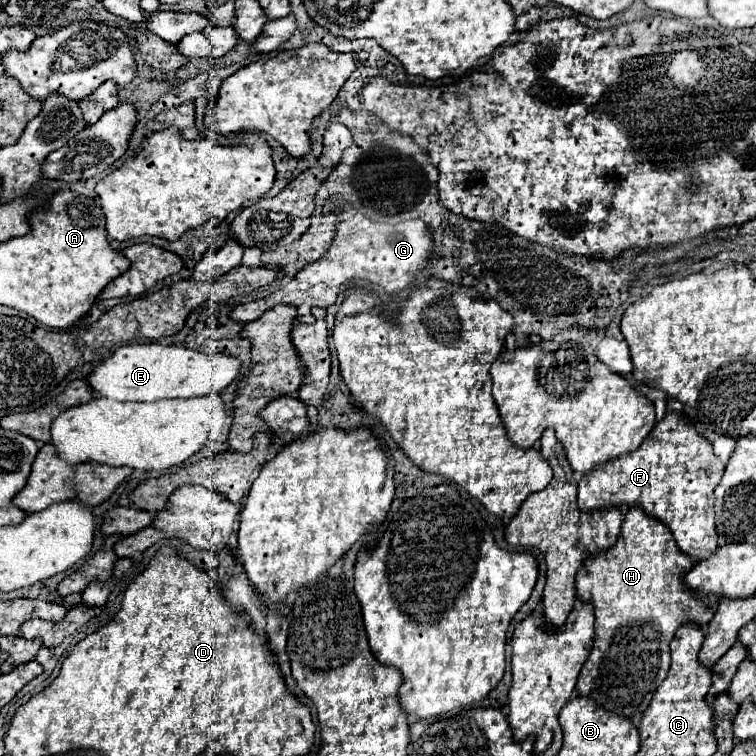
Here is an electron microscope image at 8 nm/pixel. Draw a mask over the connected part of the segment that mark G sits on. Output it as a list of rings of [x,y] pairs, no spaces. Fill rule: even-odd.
[[[344,205],[340,213],[336,213],[336,219],[338,219],[336,235],[330,243],[330,249],[326,249],[318,261],[308,263],[304,269],[300,269],[296,277],[276,293],[234,307],[230,317],[238,323],[250,323],[258,319],[266,309],[284,303],[284,305],[296,305],[300,323],[312,323],[314,317],[310,309],[334,305],[338,289],[346,283],[354,283],[356,279],[380,285],[386,289],[386,293],[398,293],[414,285],[416,275],[426,267],[426,257],[432,251],[432,233],[426,229],[422,221],[412,219],[388,225],[380,221],[370,221],[366,215],[354,211],[350,205]]]

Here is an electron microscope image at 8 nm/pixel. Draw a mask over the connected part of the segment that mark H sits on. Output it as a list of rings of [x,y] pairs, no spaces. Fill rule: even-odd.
[[[630,507],[620,535],[616,543],[600,553],[592,553],[586,557],[576,575],[576,593],[582,601],[590,601],[594,605],[596,615],[596,631],[592,651],[582,667],[578,677],[578,695],[588,695],[598,705],[612,713],[620,713],[624,717],[640,719],[644,709],[648,707],[654,691],[660,687],[670,669],[670,643],[676,635],[676,629],[682,623],[698,623],[708,625],[708,621],[716,613],[718,597],[716,595],[696,595],[690,587],[686,587],[686,573],[694,567],[694,561],[682,553],[672,537],[672,531],[658,521],[656,517],[644,513],[640,507]]]

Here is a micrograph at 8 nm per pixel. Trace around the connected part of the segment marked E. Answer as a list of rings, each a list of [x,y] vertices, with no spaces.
[[[130,343],[118,347],[106,361],[86,377],[90,389],[114,401],[158,401],[176,397],[200,397],[222,393],[240,373],[240,361],[234,355],[206,355],[176,345]]]

